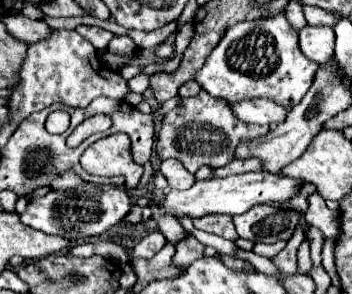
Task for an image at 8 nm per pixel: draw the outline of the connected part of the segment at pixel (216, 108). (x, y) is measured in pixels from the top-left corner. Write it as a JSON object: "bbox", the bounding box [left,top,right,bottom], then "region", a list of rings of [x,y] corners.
{"bbox":[156,90,268,174],"region":[[[200,90],[192,98],[180,98],[176,108],[164,116],[158,138],[156,138],[156,156],[160,160],[176,158],[178,162],[184,164],[188,172],[196,174],[200,166],[220,168],[232,162],[234,160],[232,152],[236,150],[236,144],[240,140],[252,140],[256,136],[264,136],[266,132],[268,132],[268,126],[240,124],[240,120],[232,116],[232,110],[224,100],[214,98],[208,92]]]}

